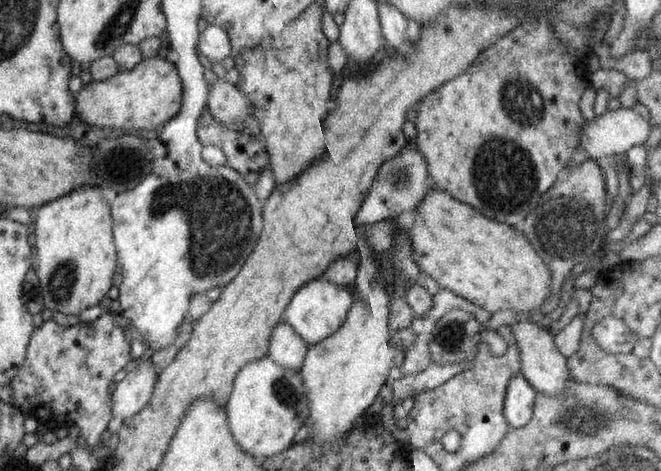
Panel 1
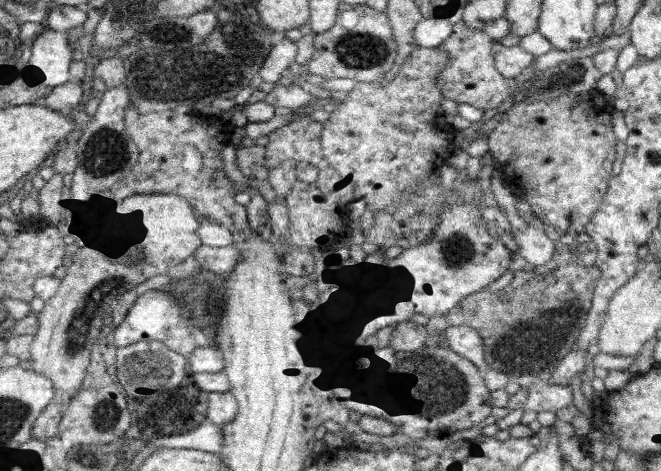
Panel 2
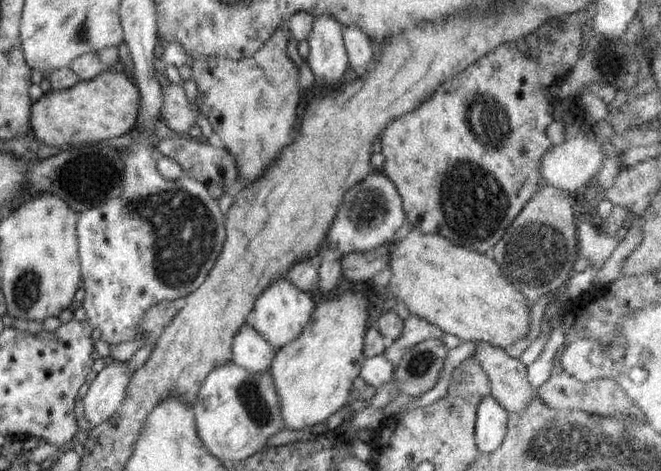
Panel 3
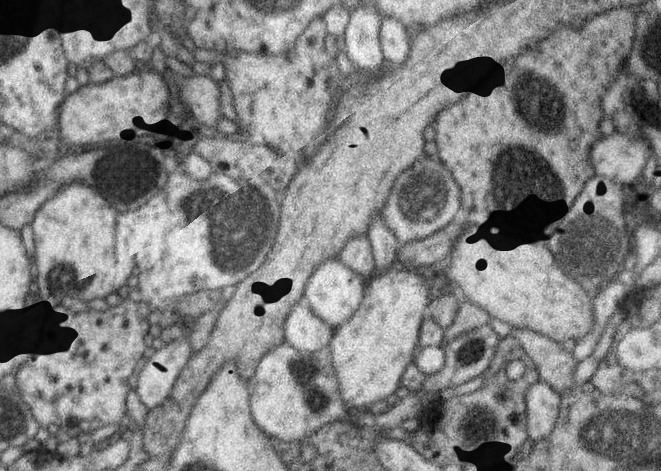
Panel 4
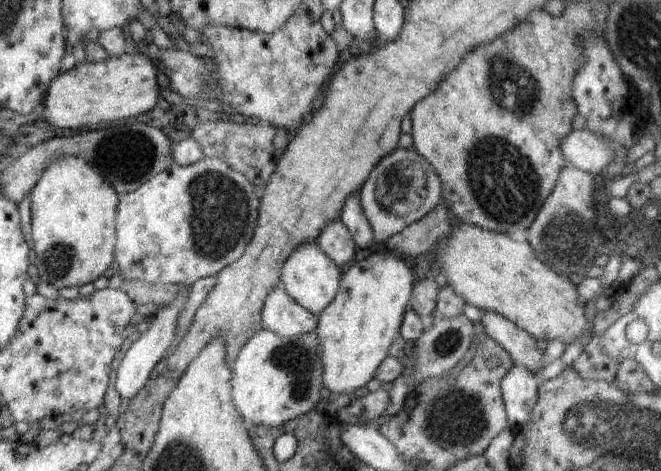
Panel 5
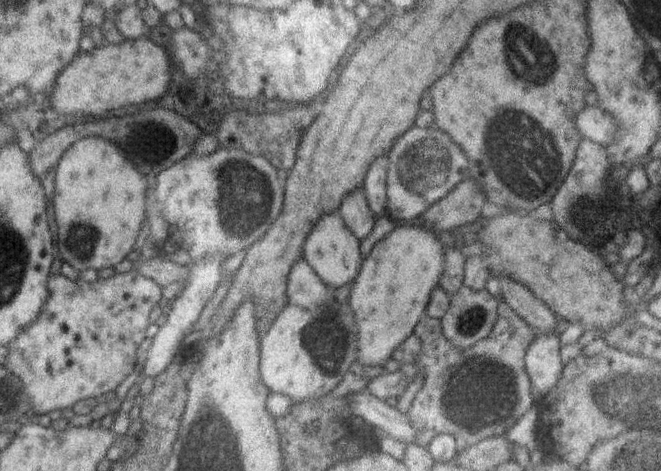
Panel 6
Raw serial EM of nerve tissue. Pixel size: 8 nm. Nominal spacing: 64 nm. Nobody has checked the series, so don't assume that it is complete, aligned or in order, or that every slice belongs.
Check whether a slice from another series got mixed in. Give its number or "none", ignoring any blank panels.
2

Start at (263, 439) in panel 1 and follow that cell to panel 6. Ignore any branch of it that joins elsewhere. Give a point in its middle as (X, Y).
(305, 355)

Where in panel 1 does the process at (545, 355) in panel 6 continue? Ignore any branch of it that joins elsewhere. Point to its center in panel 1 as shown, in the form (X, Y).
(519, 401)

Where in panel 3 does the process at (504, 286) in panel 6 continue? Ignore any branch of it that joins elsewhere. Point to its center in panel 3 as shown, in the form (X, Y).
(508, 376)

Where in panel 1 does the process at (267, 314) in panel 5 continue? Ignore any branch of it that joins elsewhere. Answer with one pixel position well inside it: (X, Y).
(287, 349)

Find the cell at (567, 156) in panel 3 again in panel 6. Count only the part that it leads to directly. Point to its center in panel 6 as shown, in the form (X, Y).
(594, 125)

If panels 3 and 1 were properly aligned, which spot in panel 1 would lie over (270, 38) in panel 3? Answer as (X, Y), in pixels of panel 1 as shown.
(302, 7)

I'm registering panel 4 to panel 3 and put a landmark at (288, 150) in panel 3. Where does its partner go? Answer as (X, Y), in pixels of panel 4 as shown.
(344, 138)

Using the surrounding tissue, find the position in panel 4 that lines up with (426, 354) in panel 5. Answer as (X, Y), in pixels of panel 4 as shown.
(447, 362)

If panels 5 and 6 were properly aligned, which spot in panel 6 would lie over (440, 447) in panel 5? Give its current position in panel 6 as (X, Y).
(468, 424)

